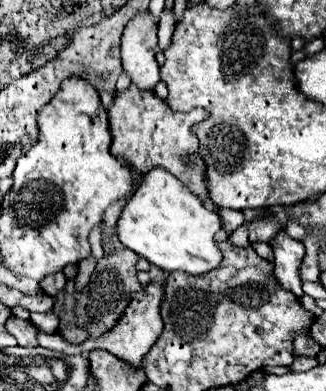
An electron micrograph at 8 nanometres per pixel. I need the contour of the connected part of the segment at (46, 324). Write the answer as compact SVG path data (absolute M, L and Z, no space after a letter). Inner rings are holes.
M33 312L33 314L31 314L31 322L33 322L41 332L53 334L53 332L57 332L59 316L53 314L53 312L47 312L47 314L37 314L37 312Z

